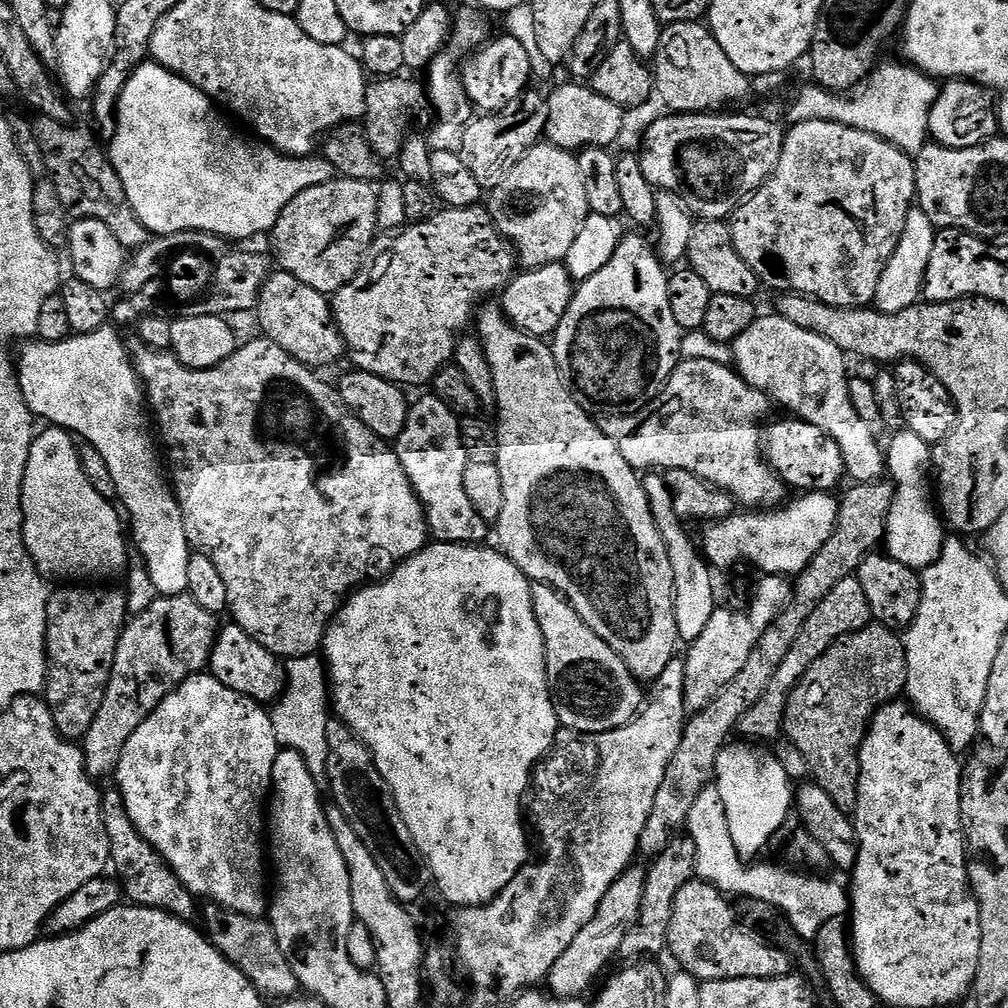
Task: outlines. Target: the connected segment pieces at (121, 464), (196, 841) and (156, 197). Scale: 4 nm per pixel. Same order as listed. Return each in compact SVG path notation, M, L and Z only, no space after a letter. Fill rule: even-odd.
M105 326L93 332L73 334L68 339L53 344L25 343L21 347L25 348L18 352L20 389L33 417L40 419L41 416L42 419L48 420L44 422L58 428L65 428L67 432L72 433L73 437L84 436L83 443L94 446L94 450L102 454L106 467L114 477L119 503L124 503L123 511L126 516L128 511L128 516L132 519L130 536L132 540L136 539L135 551L145 560L151 581L154 582L160 596L183 596L188 591L186 566L190 562L192 552L186 538L175 491L166 479L161 453L160 456L156 453L157 441L150 427L150 409L146 403L144 385L141 384L140 376L132 364L129 345L124 345L115 331L119 332L115 327Z
M193 674L186 677L151 712L146 718L146 722L142 722L142 726L138 726L138 730L134 730L134 734L130 734L130 742L126 742L126 746L122 750L122 758L118 762L114 773L114 781L116 780L117 784L115 784L115 787L124 800L126 814L130 816L130 822L134 824L138 834L142 834L142 838L146 838L146 842L150 842L150 846L154 846L154 850L158 850L160 857L171 866L174 874L178 874L178 878L182 878L184 885L196 897L203 898L205 901L214 904L220 904L222 907L234 910L238 914L263 917L270 908L270 888L269 885L268 888L264 885L266 844L262 839L262 833L266 828L266 808L264 803L270 796L277 751L278 745L272 718L269 709L265 705L258 704L248 696L243 696L226 686L222 686L222 682L215 680L211 674Z
M155 62L140 64L138 70L134 70L130 82L126 82L116 107L116 132L110 138L110 159L112 165L116 168L116 173L122 182L122 186L126 190L126 198L130 202L134 214L138 214L142 226L146 226L149 233L157 236L169 236L175 232L212 232L215 236L224 237L225 241L228 242L232 242L232 240L248 240L251 236L262 235L263 232L265 235L271 233L273 226L278 222L278 218L282 214L282 210L286 210L286 206L290 206L290 202L294 202L294 198L298 198L298 194L302 194L302 190L306 190L310 186L318 186L319 184L330 182L337 175L336 168L330 166L330 162L324 159L323 155L285 156L284 153L279 152L267 142L257 142L255 139L252 139L253 141L247 140L246 137L239 136L224 121L223 115L225 116L225 113L217 107L208 95L202 90L198 90L198 86L194 86L186 78L166 70L161 64Z

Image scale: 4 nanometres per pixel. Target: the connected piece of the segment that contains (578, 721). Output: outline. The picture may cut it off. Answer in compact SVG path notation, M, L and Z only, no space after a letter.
M533 583L532 601L534 602L534 618L538 618L538 626L542 630L542 638L546 646L546 674L548 689L552 691L552 705L561 725L573 732L609 732L621 728L636 719L646 695L641 681L632 675L632 671L618 658L618 654L586 622L582 622L579 614L573 610L564 596L549 584Z

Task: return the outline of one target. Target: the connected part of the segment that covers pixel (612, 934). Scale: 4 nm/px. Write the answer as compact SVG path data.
M629 866L621 872L620 877L610 886L610 890L606 890L594 918L590 918L590 922L582 926L578 938L574 938L574 942L566 946L566 954L562 954L558 962L554 962L554 966L546 977L547 991L551 995L561 1000L575 1000L583 997L585 995L583 992L596 979L599 981L605 975L604 967L607 966L608 960L617 959L624 935L636 923L640 913L646 872L643 867L636 867Z

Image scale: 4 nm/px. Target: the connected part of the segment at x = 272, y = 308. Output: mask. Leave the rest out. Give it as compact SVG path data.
M273 271L266 286L262 286L260 303L254 309L254 316L260 319L260 328L264 331L261 333L267 339L282 346L286 354L313 370L321 370L327 364L334 363L340 355L345 355L344 338L332 316L329 297L314 290L314 286L306 286L306 282L298 282L294 274Z

